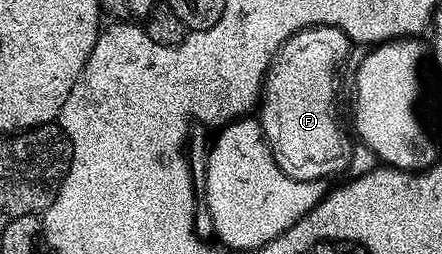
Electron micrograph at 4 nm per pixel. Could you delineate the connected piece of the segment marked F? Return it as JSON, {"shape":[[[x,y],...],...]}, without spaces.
{"shape":[[[328,26],[303,28],[281,45],[277,55],[273,57],[269,71],[265,74],[263,91],[259,96],[259,121],[269,148],[274,154],[290,152],[291,155],[297,156],[287,164],[290,173],[301,174],[305,172],[304,168],[312,166],[311,157],[301,157],[304,152],[318,152],[321,156],[337,156],[337,164],[341,170],[349,167],[353,148],[348,144],[348,134],[337,125],[337,112],[333,109],[333,103],[337,100],[337,75],[340,74],[341,67],[349,56],[349,47],[351,47],[349,37],[338,28]]]}

